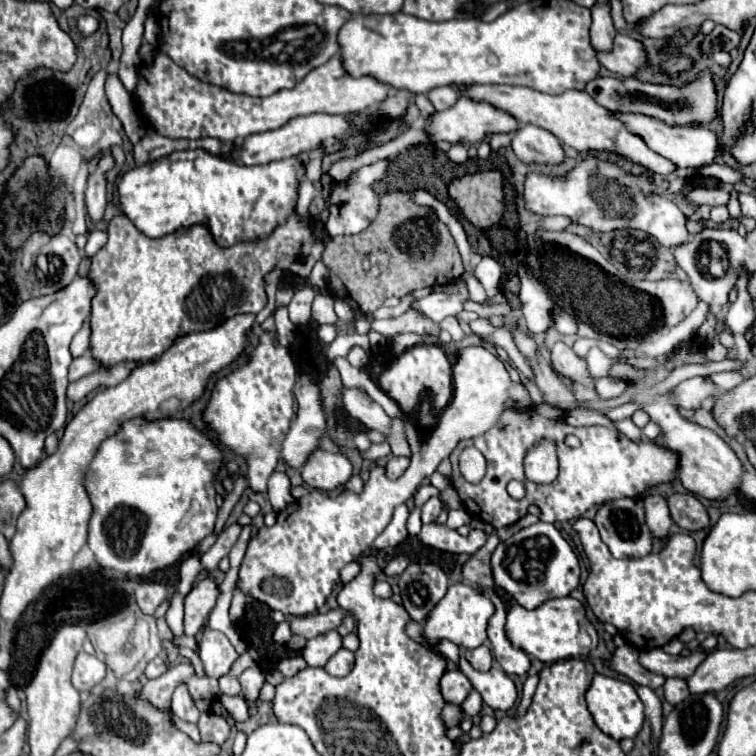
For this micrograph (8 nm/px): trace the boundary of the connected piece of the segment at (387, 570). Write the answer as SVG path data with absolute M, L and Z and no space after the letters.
M400 555L400 557L394 557L392 561L388 561L386 563L386 567L384 567L384 575L388 575L388 577L392 577L392 575L400 575L400 573L404 573L404 569L408 567L408 557L404 557L404 555Z

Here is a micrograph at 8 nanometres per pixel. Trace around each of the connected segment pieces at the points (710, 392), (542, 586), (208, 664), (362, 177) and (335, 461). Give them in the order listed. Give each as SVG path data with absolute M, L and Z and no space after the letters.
M706 377L686 379L674 389L674 397L678 405L684 409L698 409L704 399L714 397L714 395L718 395L718 387Z
M534 523L502 541L490 559L492 577L524 609L536 609L548 599L570 595L580 583L580 561L572 545L552 523Z
M204 629L198 635L198 645L200 645L200 657L204 661L204 669L208 677L220 677L228 673L238 659L236 649L226 643L226 635L220 631L210 631Z
M378 161L374 165L368 165L368 167L362 167L360 171L356 171L350 181L336 185L336 189L330 195L330 217L326 221L326 231L332 237L334 235L360 233L362 229L366 229L370 225L370 221L378 213L378 197L376 197L376 193L372 189L372 183L380 181L384 177L386 167L388 167L388 161Z
M316 449L302 469L302 479L308 487L320 491L334 491L352 477L352 463L342 453L328 453Z

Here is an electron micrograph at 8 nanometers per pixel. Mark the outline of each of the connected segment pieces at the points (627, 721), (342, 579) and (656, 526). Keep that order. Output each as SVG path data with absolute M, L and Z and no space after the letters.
M596 673L592 679L592 685L586 689L586 703L588 703L588 711L592 713L596 725L610 737L614 739L624 739L630 737L634 739L636 733L642 727L644 721L644 703L640 701L640 697L636 695L632 683L628 681L620 681L614 677L606 677Z
M348 563L342 571L340 571L340 577L338 577L338 585L344 585L348 581L352 581L360 571L360 565L358 563Z
M648 495L644 499L644 511L646 511L648 529L652 529L652 537L654 539L666 539L670 525L672 525L666 499L662 499L658 495Z

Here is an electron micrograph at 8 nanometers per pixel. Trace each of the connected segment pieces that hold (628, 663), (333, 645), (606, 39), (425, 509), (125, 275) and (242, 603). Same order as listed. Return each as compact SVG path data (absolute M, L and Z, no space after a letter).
M618 647L618 651L610 659L610 667L614 671L626 675L634 683L646 685L650 689L658 689L666 681L666 677L660 677L658 673L648 673L648 669L644 669L638 663L638 653L634 649L630 649L630 647Z
M330 631L310 639L302 649L302 657L310 667L324 667L340 647L342 647L342 639L338 631Z
M594 5L592 7L592 27L590 27L592 49L596 53L612 51L614 35L616 35L616 29L612 25L610 5Z
M430 497L422 505L422 523L434 523L442 511L442 501L438 497Z
M116 215L108 225L108 243L92 257L92 267L88 277L96 281L98 293L92 299L90 315L90 353L100 363L100 367L110 369L124 361L148 361L184 333L208 331L218 327L228 317L238 313L258 313L266 305L264 275L280 265L288 275L310 275L314 261L322 257L324 251L324 229L316 223L304 225L296 215L292 215L286 225L278 227L268 239L252 243L236 243L222 249L214 243L208 229L194 225L180 229L162 239L150 239L132 225L126 215Z
M235 589L229 609L229 615L233 623L237 623L245 615L247 605L246 596L239 589Z

